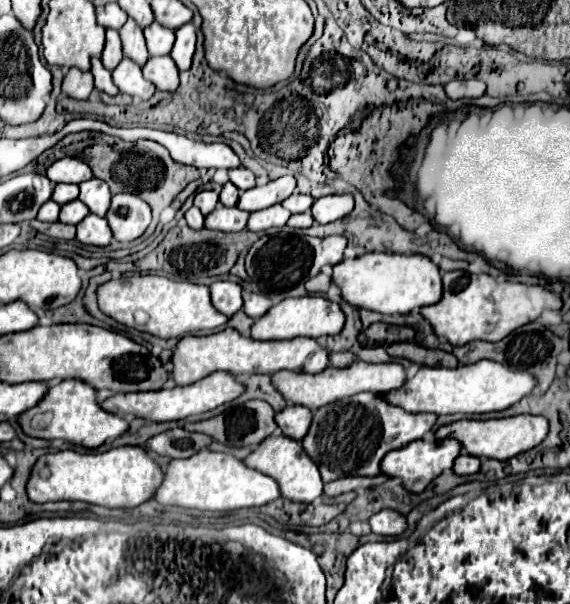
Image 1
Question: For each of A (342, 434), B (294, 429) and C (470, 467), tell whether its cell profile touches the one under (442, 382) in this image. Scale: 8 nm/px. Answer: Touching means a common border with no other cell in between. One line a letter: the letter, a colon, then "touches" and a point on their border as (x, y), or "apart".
A: touches (406, 410)
B: apart
C: apart

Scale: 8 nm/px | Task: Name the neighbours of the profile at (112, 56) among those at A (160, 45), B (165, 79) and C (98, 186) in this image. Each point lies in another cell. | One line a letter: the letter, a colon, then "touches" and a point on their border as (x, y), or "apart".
A: apart
B: apart
C: apart

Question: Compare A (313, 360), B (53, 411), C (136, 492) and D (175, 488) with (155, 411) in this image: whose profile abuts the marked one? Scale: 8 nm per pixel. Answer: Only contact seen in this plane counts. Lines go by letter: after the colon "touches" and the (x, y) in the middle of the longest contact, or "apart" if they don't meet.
A: touches (210, 374)
B: touches (105, 409)
C: apart
D: apart

